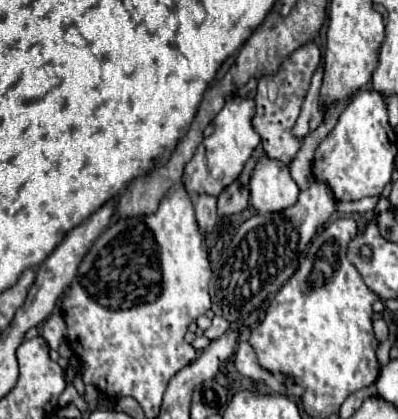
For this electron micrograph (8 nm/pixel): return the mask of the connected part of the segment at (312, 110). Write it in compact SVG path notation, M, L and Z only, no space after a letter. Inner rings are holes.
M319 67L311 79L311 87L307 91L301 115L293 127L293 135L303 141L311 131L315 131L321 121L323 121L323 111L319 107L319 87L321 87L321 77L323 77L323 67Z

